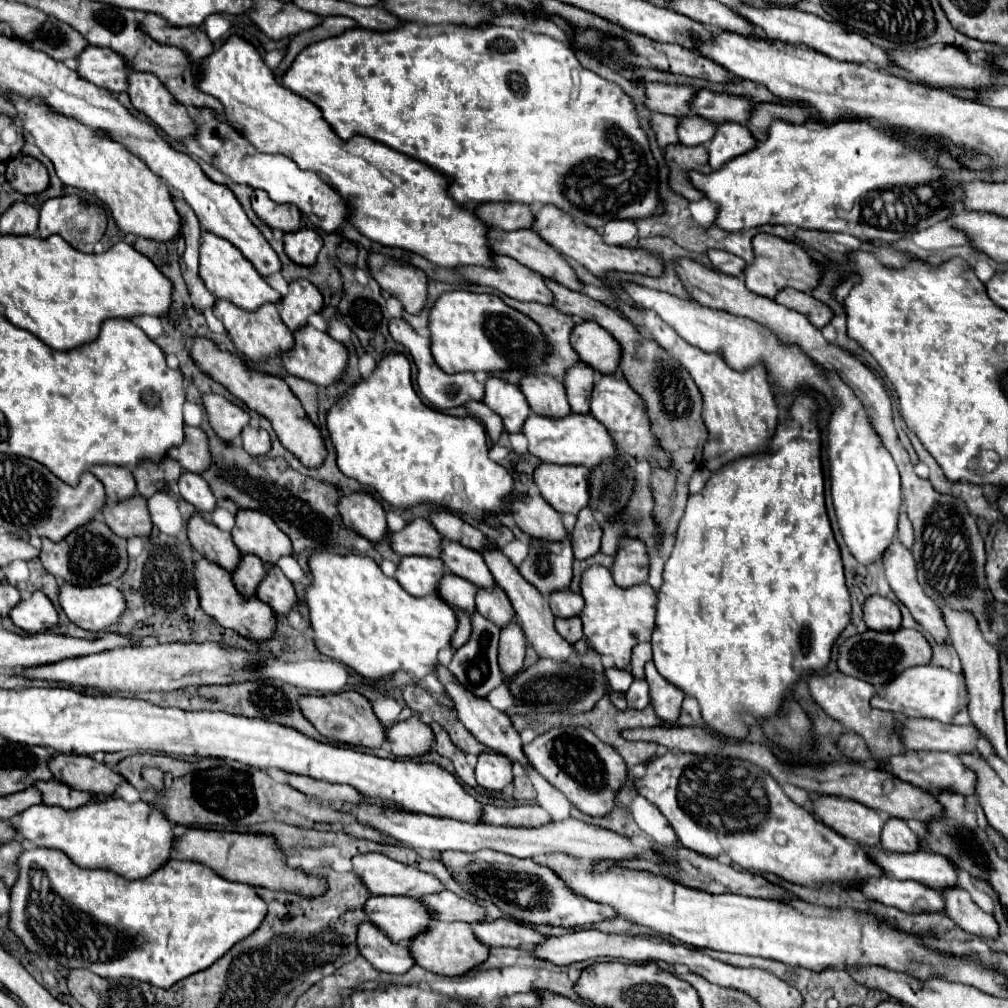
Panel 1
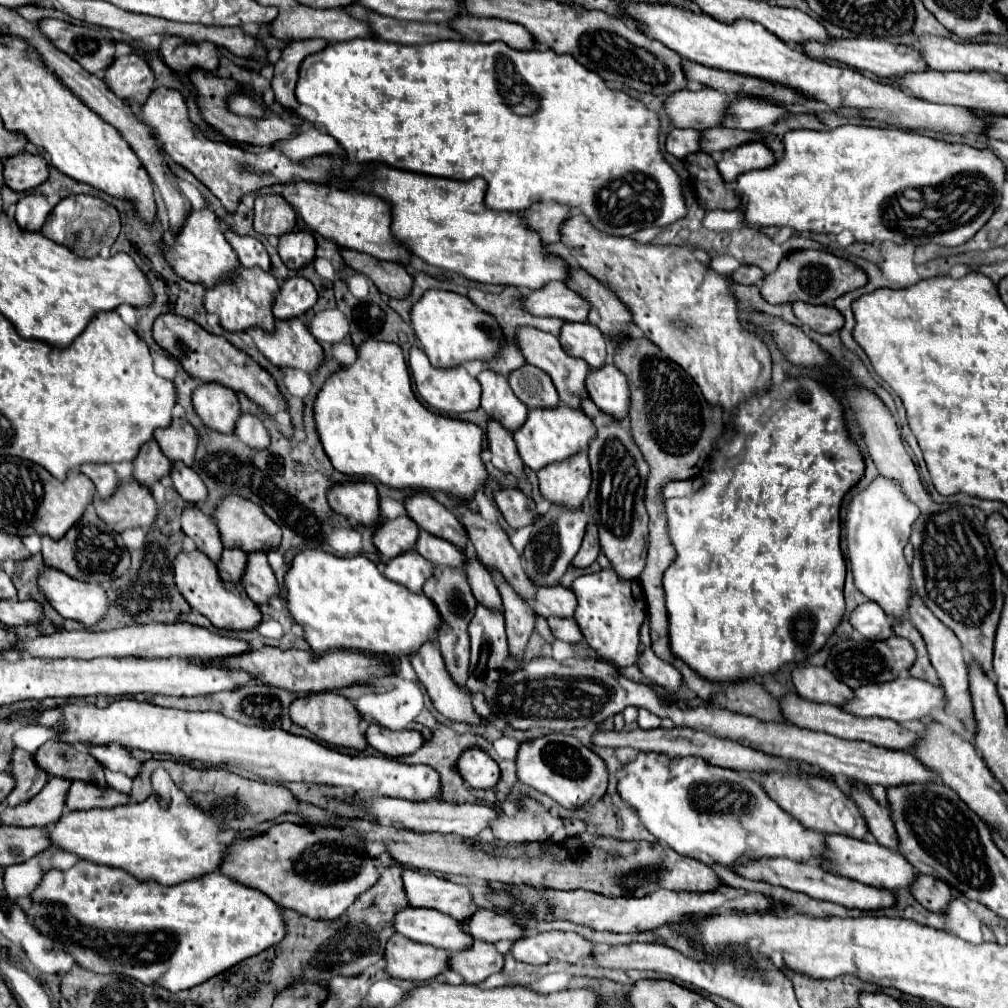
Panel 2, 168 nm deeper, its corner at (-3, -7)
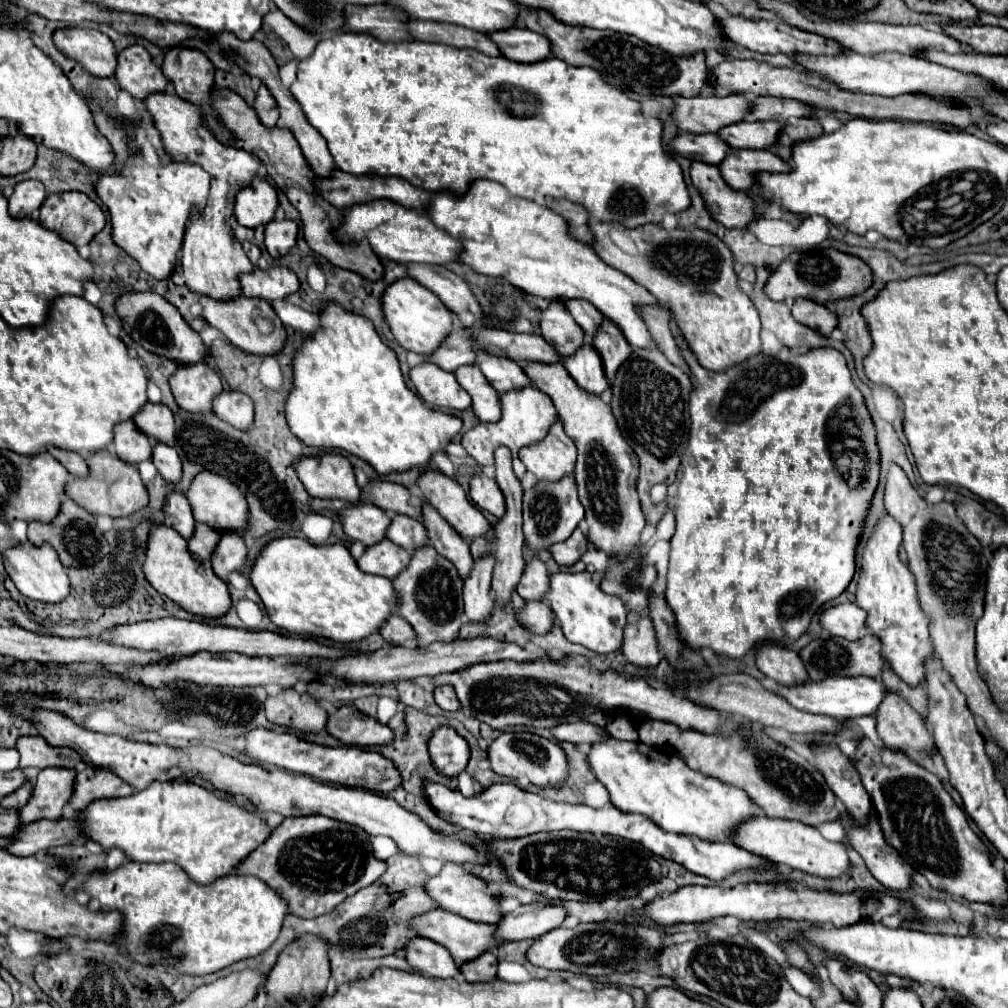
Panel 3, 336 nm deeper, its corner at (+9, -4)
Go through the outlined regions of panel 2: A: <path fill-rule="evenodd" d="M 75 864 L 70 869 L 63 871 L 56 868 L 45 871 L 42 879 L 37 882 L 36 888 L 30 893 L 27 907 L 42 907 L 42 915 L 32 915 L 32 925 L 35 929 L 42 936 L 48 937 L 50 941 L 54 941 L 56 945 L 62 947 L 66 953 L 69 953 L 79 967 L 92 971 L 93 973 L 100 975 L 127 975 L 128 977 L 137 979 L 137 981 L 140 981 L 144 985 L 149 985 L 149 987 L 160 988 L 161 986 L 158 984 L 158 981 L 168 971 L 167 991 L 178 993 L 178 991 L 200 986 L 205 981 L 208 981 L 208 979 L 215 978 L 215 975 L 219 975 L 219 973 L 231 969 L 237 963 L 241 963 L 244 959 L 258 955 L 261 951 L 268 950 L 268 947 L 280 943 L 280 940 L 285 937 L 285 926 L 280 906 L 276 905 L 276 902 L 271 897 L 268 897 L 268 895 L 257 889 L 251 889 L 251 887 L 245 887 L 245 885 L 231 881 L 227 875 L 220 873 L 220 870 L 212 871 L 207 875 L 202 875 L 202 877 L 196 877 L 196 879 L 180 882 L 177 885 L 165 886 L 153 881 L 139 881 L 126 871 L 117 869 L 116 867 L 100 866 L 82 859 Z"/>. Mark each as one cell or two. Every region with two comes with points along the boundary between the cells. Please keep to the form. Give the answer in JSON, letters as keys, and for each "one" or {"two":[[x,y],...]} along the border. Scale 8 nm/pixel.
{"A":"one"}

